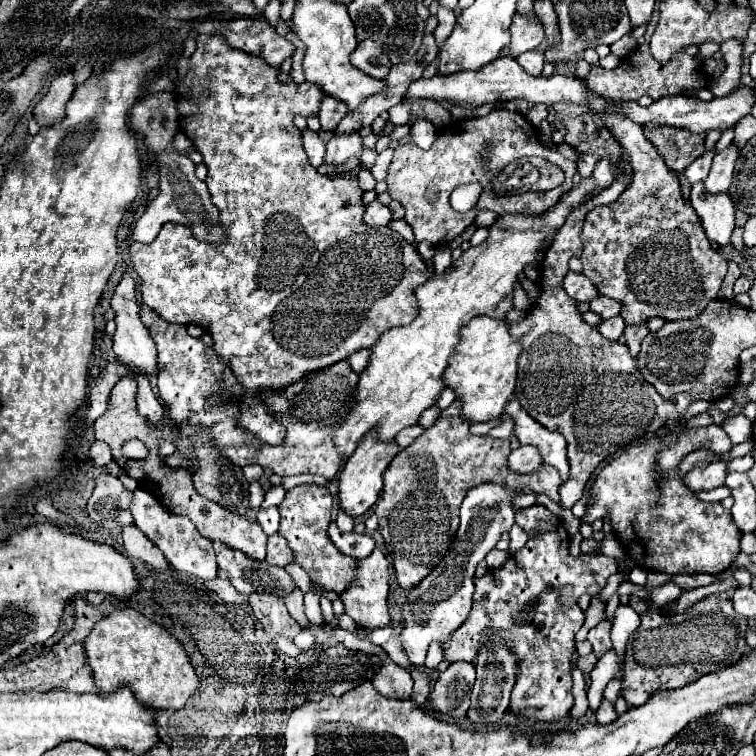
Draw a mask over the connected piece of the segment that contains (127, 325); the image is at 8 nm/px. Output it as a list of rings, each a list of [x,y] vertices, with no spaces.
[[[124,275],[120,285],[114,291],[112,297],[112,307],[116,309],[116,335],[114,335],[114,353],[122,365],[126,365],[132,373],[142,373],[146,377],[158,375],[158,361],[156,361],[156,345],[140,321],[138,315],[138,301],[136,301],[136,289],[134,289],[134,279],[130,275]]]

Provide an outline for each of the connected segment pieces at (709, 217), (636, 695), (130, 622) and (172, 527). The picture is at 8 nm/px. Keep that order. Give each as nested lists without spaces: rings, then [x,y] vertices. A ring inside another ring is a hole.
[[[704,183],[692,185],[690,203],[698,213],[702,227],[712,243],[720,247],[730,243],[730,235],[734,231],[734,205],[728,193],[708,193]]]
[[[728,593],[720,595],[708,595],[694,603],[688,611],[684,613],[642,613],[640,615],[640,627],[630,635],[628,647],[626,647],[626,669],[624,669],[624,681],[622,681],[622,697],[628,701],[628,705],[638,707],[644,705],[652,693],[656,691],[668,691],[668,689],[680,689],[702,675],[716,673],[720,669],[726,669],[742,659],[746,653],[746,629],[748,621],[746,617],[738,615],[732,607],[732,597]]]
[[[118,609],[98,621],[84,639],[84,651],[98,693],[114,693],[126,685],[138,703],[154,711],[182,709],[200,683],[182,645],[164,627],[146,619],[136,609]]]
[[[136,489],[136,491],[134,491],[134,501],[132,501],[130,511],[132,511],[132,515],[134,515],[136,527],[164,553],[166,561],[168,561],[176,571],[192,573],[192,575],[202,577],[202,579],[214,579],[214,577],[216,577],[218,565],[216,565],[212,541],[206,539],[206,537],[202,537],[190,519],[166,511],[152,495],[150,495],[148,491],[144,491],[144,489]]]

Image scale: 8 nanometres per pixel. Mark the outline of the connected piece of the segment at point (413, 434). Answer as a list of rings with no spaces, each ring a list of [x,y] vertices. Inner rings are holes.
[[[412,425],[412,427],[406,427],[406,429],[402,429],[400,433],[398,433],[398,437],[396,437],[396,443],[402,447],[402,449],[406,449],[420,433],[422,433],[424,429],[420,427],[420,425]]]

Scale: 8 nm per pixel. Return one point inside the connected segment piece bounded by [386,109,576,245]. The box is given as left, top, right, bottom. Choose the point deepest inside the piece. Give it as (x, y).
(425, 180)

